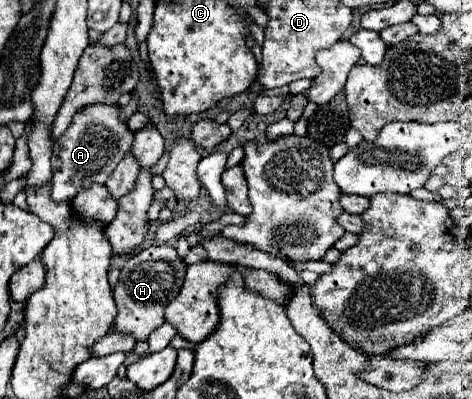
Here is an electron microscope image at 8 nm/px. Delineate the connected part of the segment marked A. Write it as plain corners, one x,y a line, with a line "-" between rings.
92,103
84,109
76,111
68,129
58,137
54,153
52,153
52,189
50,197
56,203
72,201
82,189
90,185
104,185
116,165
124,159
130,151
134,141
134,133
130,131
128,123
120,119
120,105
106,105
106,103

